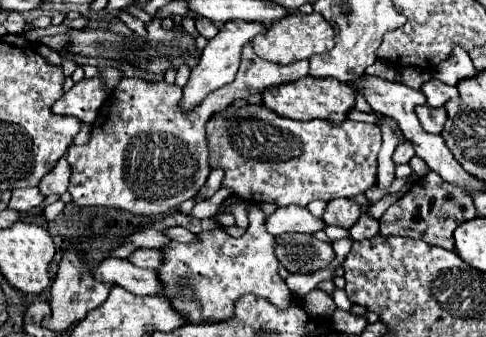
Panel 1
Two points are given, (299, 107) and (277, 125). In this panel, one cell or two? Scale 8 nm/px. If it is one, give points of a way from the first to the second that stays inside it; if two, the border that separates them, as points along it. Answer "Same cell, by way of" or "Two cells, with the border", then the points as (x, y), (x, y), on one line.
Two cells, with the border (263, 104), (269, 110), (275, 112), (275, 114), (283, 116), (283, 118), (292, 118), (293, 120), (300, 121), (311, 121), (314, 119), (324, 120)

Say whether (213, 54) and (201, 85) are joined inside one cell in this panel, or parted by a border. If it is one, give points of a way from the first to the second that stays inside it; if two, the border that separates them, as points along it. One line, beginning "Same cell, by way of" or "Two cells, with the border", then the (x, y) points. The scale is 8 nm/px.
Same cell, by way of (214, 70)

